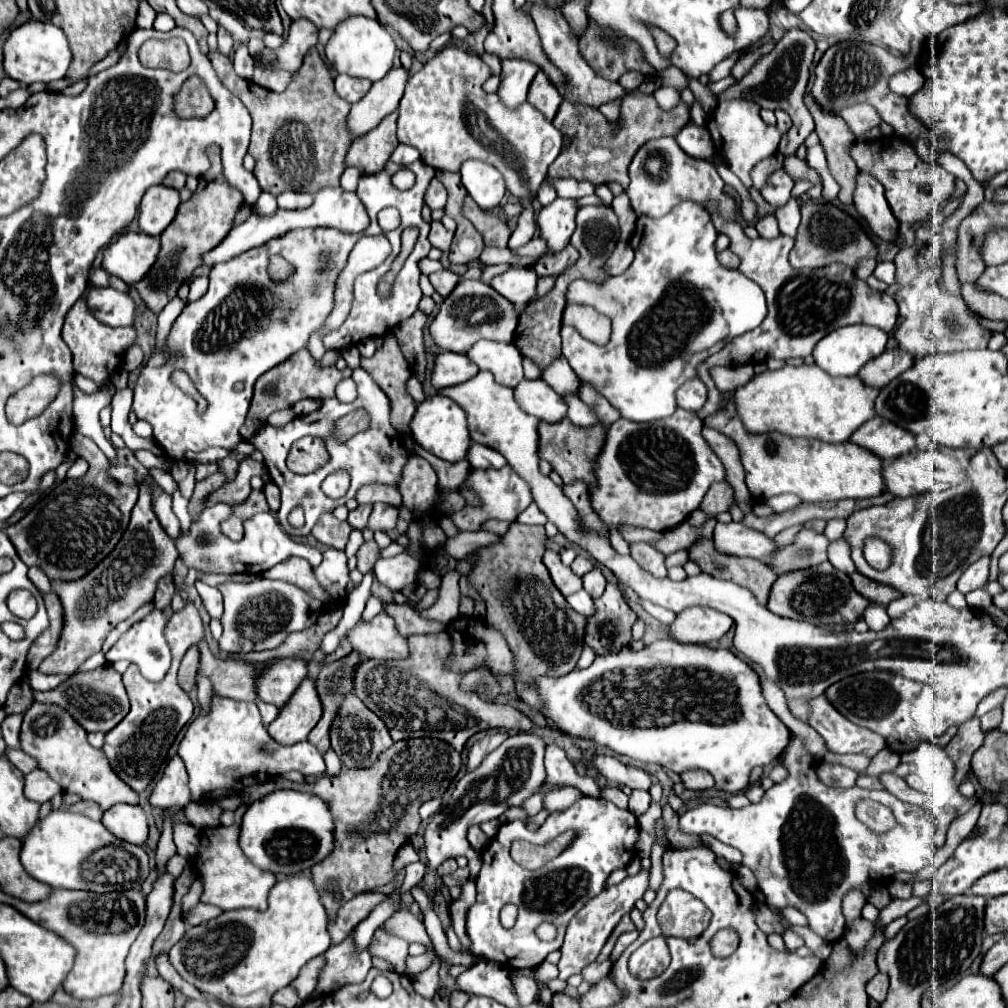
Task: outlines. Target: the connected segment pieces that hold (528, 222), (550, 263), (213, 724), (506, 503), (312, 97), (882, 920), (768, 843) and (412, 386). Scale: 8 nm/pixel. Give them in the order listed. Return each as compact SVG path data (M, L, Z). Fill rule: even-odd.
M525 203L525 211L519 215L519 223L509 239L509 247L511 249L523 247L525 243L529 243L535 237L535 233L537 233L537 223L533 217L533 207L531 207L531 203Z
M569 243L567 249L559 251L559 253L553 253L553 255L541 257L541 261L535 265L535 271L537 271L539 277L545 277L545 275L561 275L567 267L571 267L577 261L577 257L579 257L577 249Z
M213 697L209 715L199 717L189 725L187 735L179 743L179 757L185 761L189 773L193 801L209 801L241 793L246 787L293 769L307 777L325 773L325 761L315 745L303 741L289 747L279 747L261 723L255 703L225 697Z
M505 465L503 469L473 469L467 479L467 485L471 489L475 489L475 493L479 493L479 497L483 499L483 507L469 507L467 505L463 511L451 515L451 519L455 521L455 525L459 525L461 531L477 531L489 519L513 523L513 521L517 521L519 513L523 513L533 503L533 495L531 495L527 481L523 481L511 469L511 465Z
M317 49L305 55L303 65L293 83L283 93L275 93L241 79L233 63L221 51L209 51L209 59L219 79L245 103L253 117L253 133L249 155L255 159L255 177L261 179L261 189L273 195L283 191L315 193L321 187L339 185L345 171L345 155L353 143L347 131L347 113L351 103L343 101L333 89L333 75L329 65L321 59Z
M911 897L911 899L893 899L885 909L881 909L881 917L879 917L879 923L875 925L881 927L881 925L889 925L891 921L895 921L897 917L903 917L905 913L909 913L911 909L915 909L917 905L923 905L923 903L929 903L925 897Z
M793 735L779 763L787 769L787 777L785 781L775 783L771 789L767 789L759 803L743 807L743 809L697 805L693 809L687 809L681 815L679 831L685 835L699 835L699 837L713 835L715 839L739 849L745 855L743 865L747 865L755 873L759 889L767 897L767 905L777 911L783 907L799 909L807 917L809 929L813 929L825 941L833 943L837 941L837 933L843 933L843 913L841 913L843 897L849 891L861 889L865 883L891 881L893 875L899 871L919 873L925 865L929 865L929 849L933 845L935 827L931 817L925 813L925 809L899 801L887 791L873 791L873 789L861 789L861 787L835 789L835 787L823 785L817 777L819 761L807 751L805 741L797 735ZM859 799L873 799L873 801L885 803L893 811L897 819L897 827L883 837L877 837L875 833L871 833L855 817L855 803Z
M411 376L407 381L407 391L413 397L416 403L421 403L426 399L422 384L419 382L417 377Z

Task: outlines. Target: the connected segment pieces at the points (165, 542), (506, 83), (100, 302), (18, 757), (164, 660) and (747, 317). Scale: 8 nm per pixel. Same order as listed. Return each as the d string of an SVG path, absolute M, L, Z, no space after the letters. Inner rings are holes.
M141 481L139 485L141 493L131 513L131 523L123 535L123 539L117 543L117 547L111 551L109 557L105 557L87 577L79 581L55 581L53 589L63 601L65 609L65 627L63 637L59 639L57 651L47 657L39 671L45 675L73 675L77 669L97 651L101 651L101 645L109 631L119 623L131 617L139 607L153 601L157 581L173 571L175 561L179 559L179 551L175 549L173 539L165 533L161 527L155 511L153 511L153 491L147 481Z
M505 59L503 61L503 73L501 73L501 85L497 89L501 101L507 107L517 107L527 99L529 85L533 77L537 75L539 67L529 59Z
M91 287L87 291L87 305L91 313L109 327L133 325L135 301L129 293L111 287Z
M5 749L5 757L19 769L19 771L23 771L23 773L31 773L35 767L37 767L37 763L35 763L35 759L31 759L31 757L27 757L23 751L19 751L19 749Z
M153 609L147 617L143 617L139 623L135 623L129 631L125 631L119 641L109 649L107 653L107 661L109 663L115 663L119 659L125 659L129 663L135 663L139 667L139 671L143 673L145 679L149 681L161 681L169 669L169 663L171 663L171 653L169 653L169 645L163 637L163 631L167 627L167 621L169 617L159 611L159 609ZM155 651L155 653L153 653Z
M683 201L665 217L637 219L631 237L635 261L623 275L611 277L603 285L583 279L577 279L569 285L567 303L591 305L611 319L613 331L611 341L599 347L583 339L577 329L571 329L571 325L563 325L563 355L577 377L591 383L615 409L619 409L623 419L647 423L671 417L671 413L677 409L675 393L679 385L691 377L697 377L695 369L703 363L703 359L723 349L727 341L753 331L765 319L767 307L763 289L759 289L759 285L755 285L755 281L749 277L743 277L743 273L739 275L737 269L729 269L719 263L715 253L715 239L717 231L711 223L711 217L707 217L705 207L693 201Z

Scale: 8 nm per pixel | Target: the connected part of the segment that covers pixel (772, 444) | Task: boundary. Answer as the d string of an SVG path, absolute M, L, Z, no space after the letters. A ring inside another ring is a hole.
M731 395L729 403L703 419L703 423L711 429L721 431L731 437L739 451L741 463L745 467L745 483L755 499L769 499L781 493L793 493L801 497L801 501L837 501L837 499L853 499L853 497L877 497L885 493L883 479L883 461L871 451L847 441L847 443L825 443L817 439L791 439L783 433L751 433L743 427L735 397Z

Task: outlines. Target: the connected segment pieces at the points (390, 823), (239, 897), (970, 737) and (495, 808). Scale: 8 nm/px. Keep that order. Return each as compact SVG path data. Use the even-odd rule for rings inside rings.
M419 737L393 743L367 769L341 767L341 773L333 777L323 775L313 783L291 783L279 777L265 785L267 793L275 789L297 789L319 795L333 811L335 853L311 869L327 913L333 913L333 907L341 907L353 895L379 889L395 879L391 865L397 849L409 841L421 823L419 807L443 795L459 767L461 757L451 745L439 739Z
M239 825L231 827L211 827L201 831L199 855L193 859L197 875L203 879L203 903L217 905L221 911L231 911L239 907L253 907L259 911L267 909L267 895L275 885L277 877L253 865L245 853L239 849Z
M971 717L969 721L961 723L957 727L957 735L951 739L951 743L945 747L947 755L955 763L955 779L963 779L971 767L971 757L973 753L981 747L983 743L983 729L979 723L979 717Z
M511 735L501 743L499 749L489 753L477 769L457 781L447 807L435 813L429 825L425 827L425 853L431 869L437 869L443 861L451 857L465 855L470 870L469 879L475 880L481 869L481 853L475 851L467 841L467 829L471 825L481 825L485 821L499 819L511 805L523 805L525 799L535 795L535 791L545 783L543 749L545 743L537 735Z

